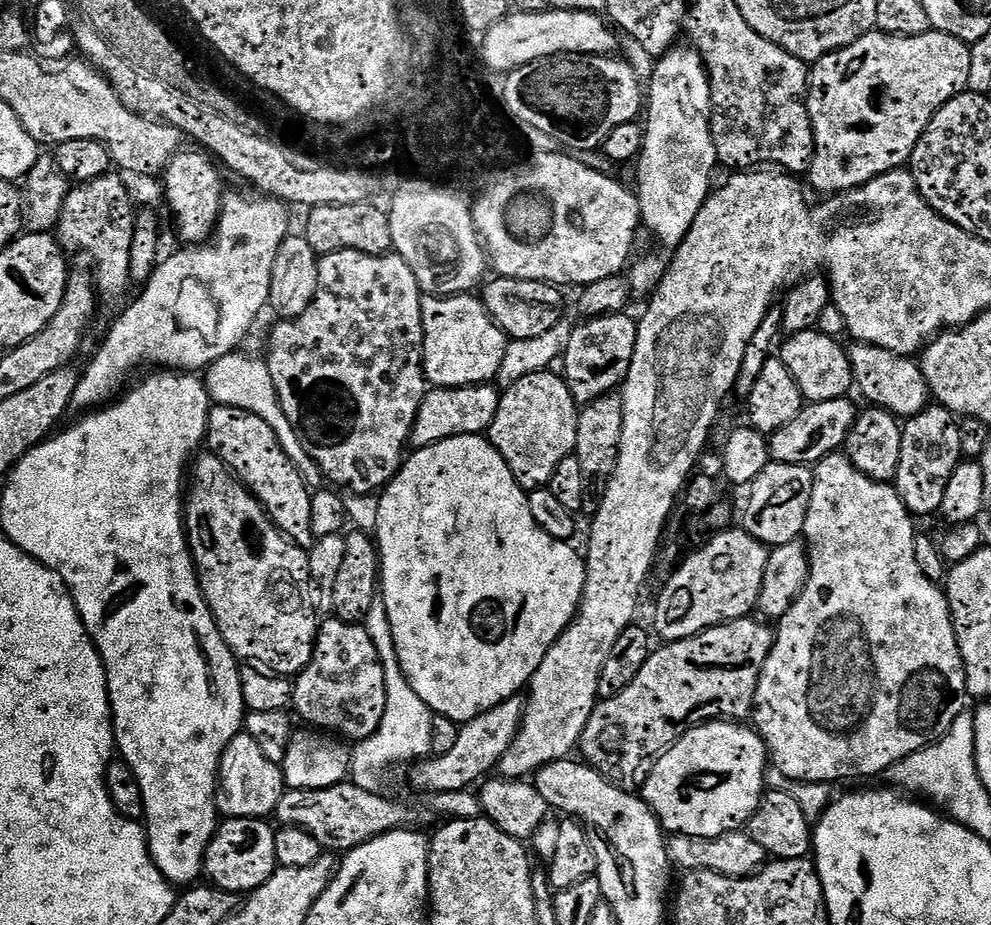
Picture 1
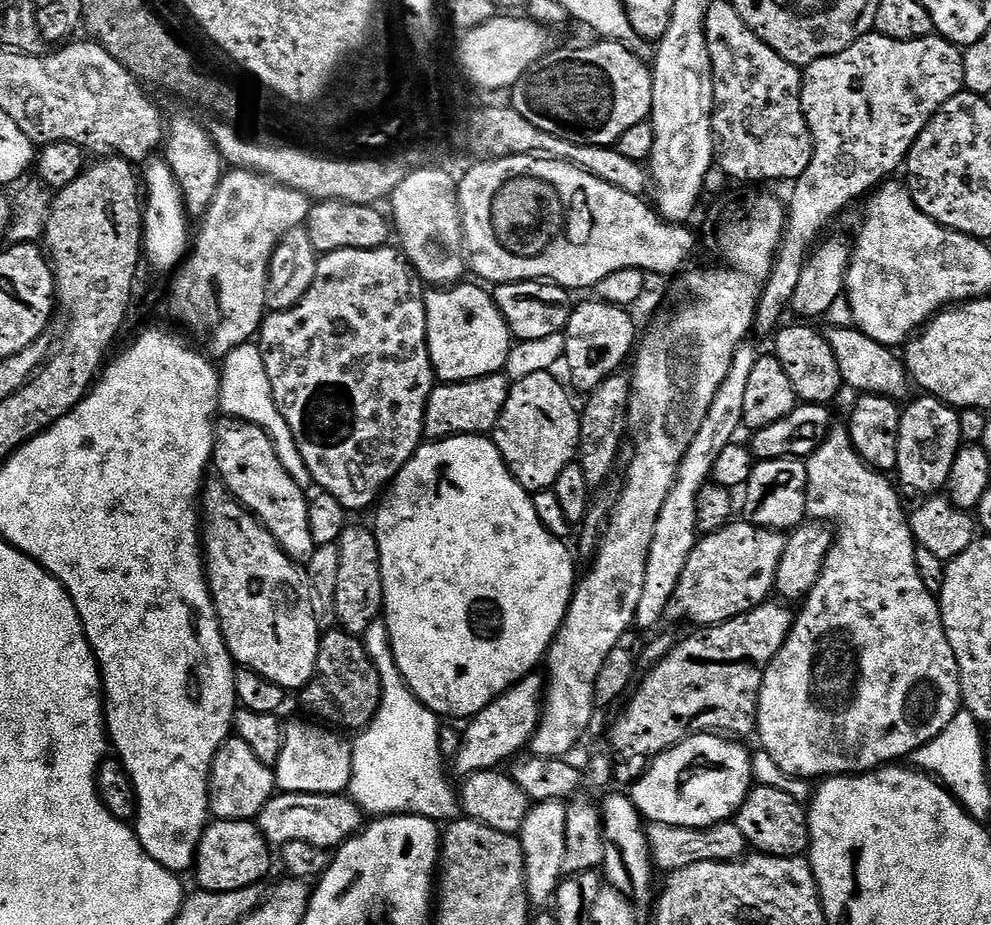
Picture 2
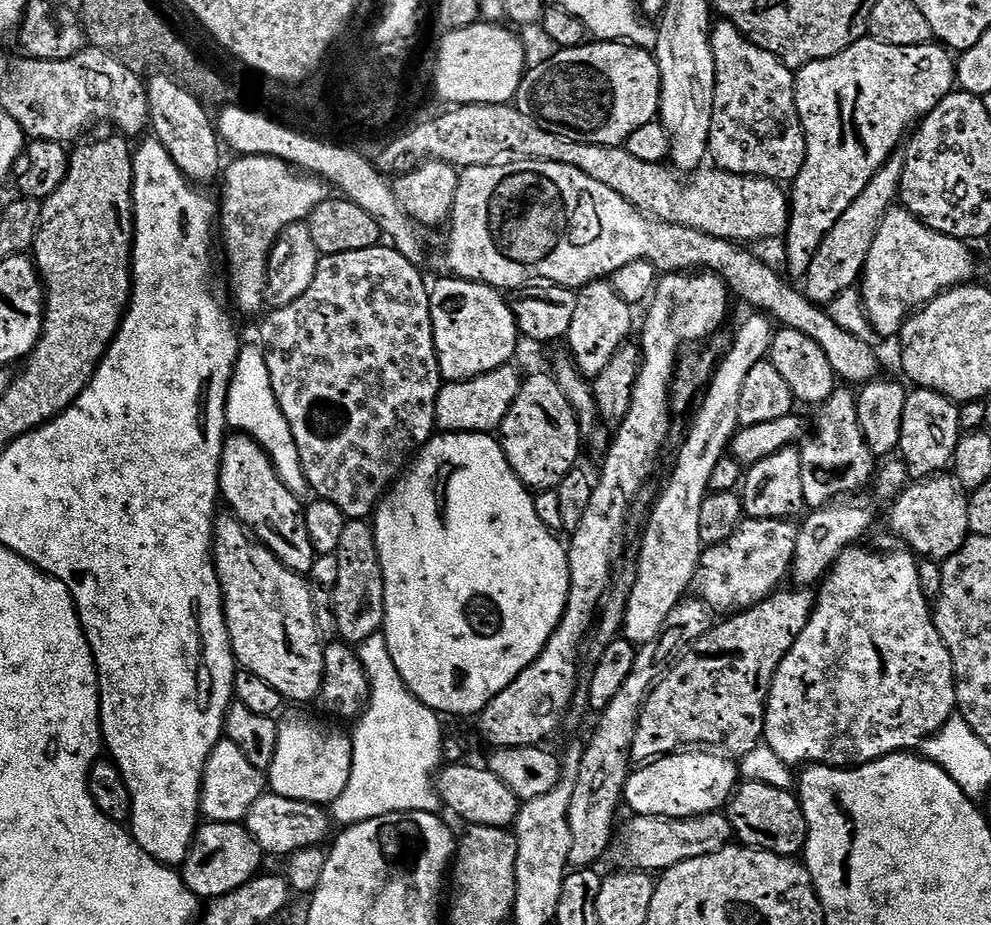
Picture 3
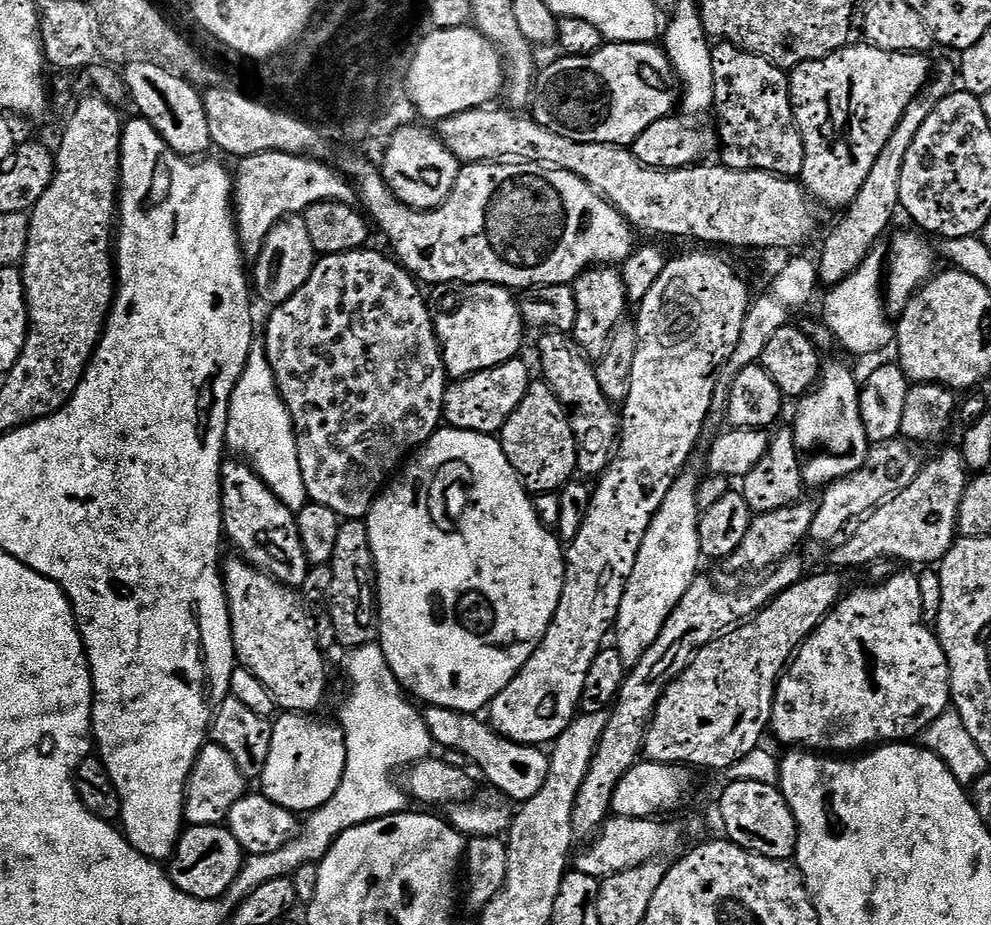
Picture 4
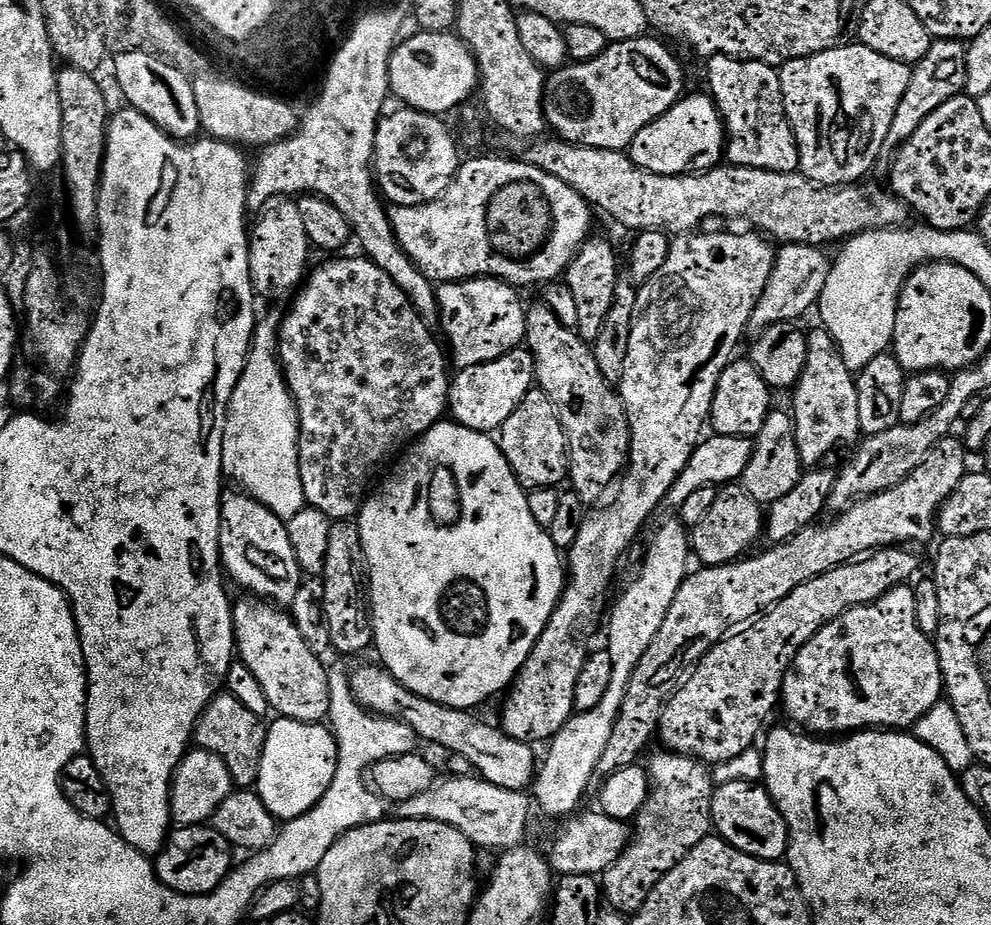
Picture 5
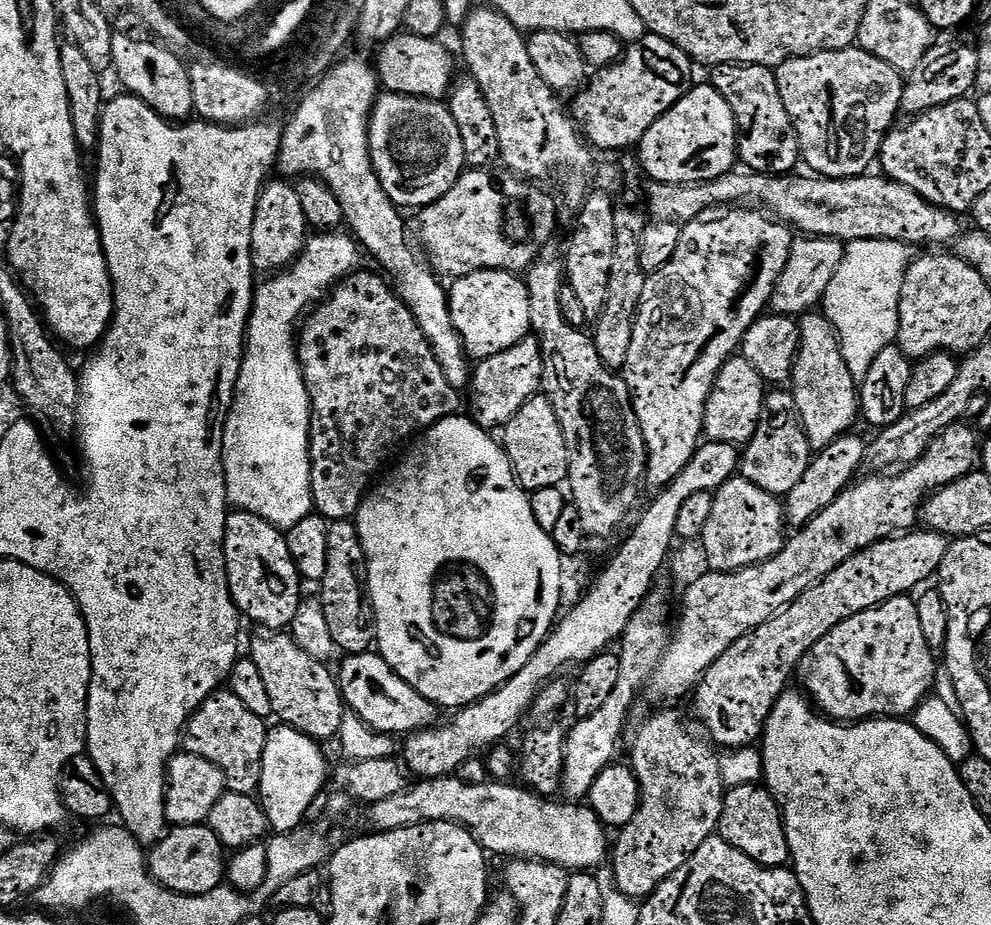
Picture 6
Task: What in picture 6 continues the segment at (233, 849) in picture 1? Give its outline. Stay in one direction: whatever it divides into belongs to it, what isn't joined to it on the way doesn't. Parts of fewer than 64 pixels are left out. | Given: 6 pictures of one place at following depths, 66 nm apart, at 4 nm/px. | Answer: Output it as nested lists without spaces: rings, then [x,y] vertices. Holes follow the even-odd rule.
[[[207,823],[173,827],[151,845],[147,853],[148,870],[161,886],[183,896],[201,896],[221,887],[226,880],[226,849],[208,829]]]

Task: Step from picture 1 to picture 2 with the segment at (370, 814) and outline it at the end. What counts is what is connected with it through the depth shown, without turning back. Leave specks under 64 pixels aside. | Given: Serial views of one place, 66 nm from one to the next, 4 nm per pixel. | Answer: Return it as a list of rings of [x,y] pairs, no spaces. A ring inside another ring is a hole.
[[[283,792],[272,797],[259,814],[260,833],[269,845],[304,842],[323,850],[335,850],[365,827],[365,813],[347,795]]]

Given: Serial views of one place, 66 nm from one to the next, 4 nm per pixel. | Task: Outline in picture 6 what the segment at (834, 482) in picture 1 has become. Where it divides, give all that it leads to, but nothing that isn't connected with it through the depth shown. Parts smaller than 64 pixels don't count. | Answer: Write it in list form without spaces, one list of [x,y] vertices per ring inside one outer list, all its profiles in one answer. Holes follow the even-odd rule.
[[[811,310],[805,312],[799,317],[798,323],[800,325],[800,345],[798,346],[798,354],[796,361],[792,367],[792,379],[790,381],[791,391],[796,398],[796,414],[800,418],[800,425],[804,427],[804,433],[808,439],[808,445],[812,447],[813,453],[819,454],[826,446],[830,446],[830,442],[834,442],[840,436],[849,435],[853,431],[852,423],[858,420],[858,413],[860,410],[860,397],[858,395],[858,380],[852,375],[852,369],[846,366],[846,358],[844,357],[844,346],[841,337],[836,335],[836,325],[829,320],[827,315],[820,310]],[[911,595],[895,596],[877,608],[846,618],[819,640],[800,659],[799,687],[829,720],[908,718],[933,691],[938,660],[932,656],[934,650],[926,646],[918,623],[915,599]]]

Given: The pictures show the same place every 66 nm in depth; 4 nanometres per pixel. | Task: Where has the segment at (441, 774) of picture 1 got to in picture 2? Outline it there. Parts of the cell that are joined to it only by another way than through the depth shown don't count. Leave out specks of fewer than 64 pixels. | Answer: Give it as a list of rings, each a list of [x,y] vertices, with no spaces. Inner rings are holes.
[[[529,674],[511,688],[507,688],[497,700],[490,702],[483,710],[467,721],[468,729],[464,728],[461,738],[461,749],[454,759],[454,766],[460,778],[467,778],[475,772],[491,772],[504,766],[511,756],[519,757],[520,751],[531,743],[532,735],[536,732],[536,727],[540,724],[540,714],[542,711],[542,701],[546,691],[546,680],[543,675]]]

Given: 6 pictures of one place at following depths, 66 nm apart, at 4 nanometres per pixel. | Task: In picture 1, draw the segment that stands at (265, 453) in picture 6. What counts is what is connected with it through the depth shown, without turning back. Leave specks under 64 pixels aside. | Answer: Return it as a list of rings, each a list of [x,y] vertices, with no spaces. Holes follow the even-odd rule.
[[[237,350],[228,355],[227,360],[214,362],[206,372],[206,387],[213,401],[234,406],[235,408],[247,408],[254,414],[258,414],[278,434],[278,442],[286,450],[286,454],[296,458],[301,455],[300,439],[298,434],[292,432],[292,427],[284,417],[282,406],[276,401],[274,382],[268,377],[267,367],[262,366],[256,360],[244,360],[243,351]]]

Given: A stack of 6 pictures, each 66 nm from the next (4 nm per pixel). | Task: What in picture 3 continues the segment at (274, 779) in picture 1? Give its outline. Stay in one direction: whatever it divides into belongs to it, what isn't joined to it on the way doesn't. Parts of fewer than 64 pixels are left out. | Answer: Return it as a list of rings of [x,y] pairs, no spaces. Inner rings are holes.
[[[221,738],[214,746],[204,767],[200,787],[200,811],[205,821],[214,824],[239,824],[247,821],[250,806],[266,794],[266,776],[246,754],[227,738]]]

